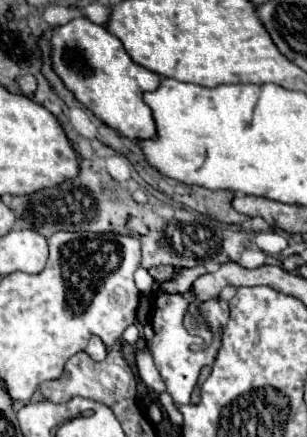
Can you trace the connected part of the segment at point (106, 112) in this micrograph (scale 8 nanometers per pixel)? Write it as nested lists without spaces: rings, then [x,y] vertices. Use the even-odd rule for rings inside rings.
[[[75,17],[69,23],[55,27],[51,31],[51,67],[81,105],[91,109],[103,123],[117,129],[123,137],[129,137],[133,141],[155,137],[155,121],[151,117],[151,109],[143,103],[141,95],[145,91],[157,89],[161,79],[157,73],[133,63],[127,51],[123,49],[123,43],[115,35],[111,35],[103,25],[91,23],[85,17]]]

